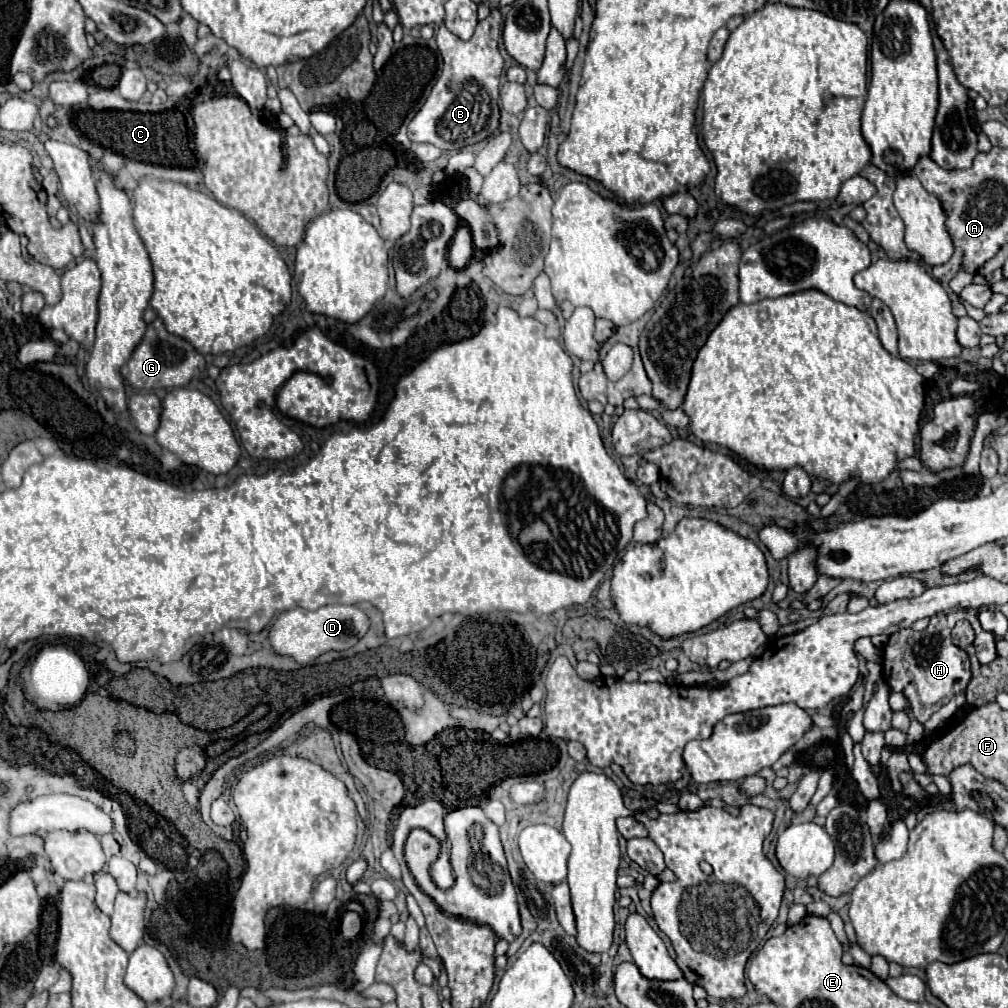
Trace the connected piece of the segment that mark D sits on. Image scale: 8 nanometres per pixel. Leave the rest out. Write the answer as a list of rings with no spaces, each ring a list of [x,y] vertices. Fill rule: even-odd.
[[[330,604],[314,612],[304,608],[292,608],[276,618],[270,630],[270,644],[278,654],[292,656],[298,664],[308,664],[328,650],[352,648],[368,632],[368,628],[370,628],[370,620],[358,606]]]

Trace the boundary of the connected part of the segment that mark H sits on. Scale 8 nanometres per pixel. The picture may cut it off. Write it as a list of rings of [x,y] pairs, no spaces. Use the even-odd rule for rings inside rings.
[[[956,610],[956,612],[950,612],[950,614],[934,614],[930,618],[930,624],[928,624],[926,630],[914,632],[912,628],[904,628],[904,630],[892,634],[886,648],[884,648],[884,660],[882,660],[884,680],[894,690],[904,692],[904,696],[914,706],[916,716],[918,714],[922,716],[922,710],[932,708],[932,704],[934,704],[934,708],[938,708],[940,706],[938,702],[948,702],[954,694],[962,692],[966,688],[968,680],[970,680],[968,654],[960,646],[954,646],[952,638],[950,638],[950,632],[952,632],[954,624],[960,618],[970,620],[970,624],[972,624],[972,628],[976,632],[974,646],[976,646],[978,660],[982,664],[992,662],[996,658],[996,640],[994,640],[994,636],[990,632],[982,630],[982,626],[978,622],[978,616],[970,614],[966,610]],[[910,678],[912,678],[912,682],[910,682]],[[914,686],[916,686],[916,690],[914,690]],[[918,698],[920,698],[920,702],[918,702]]]

